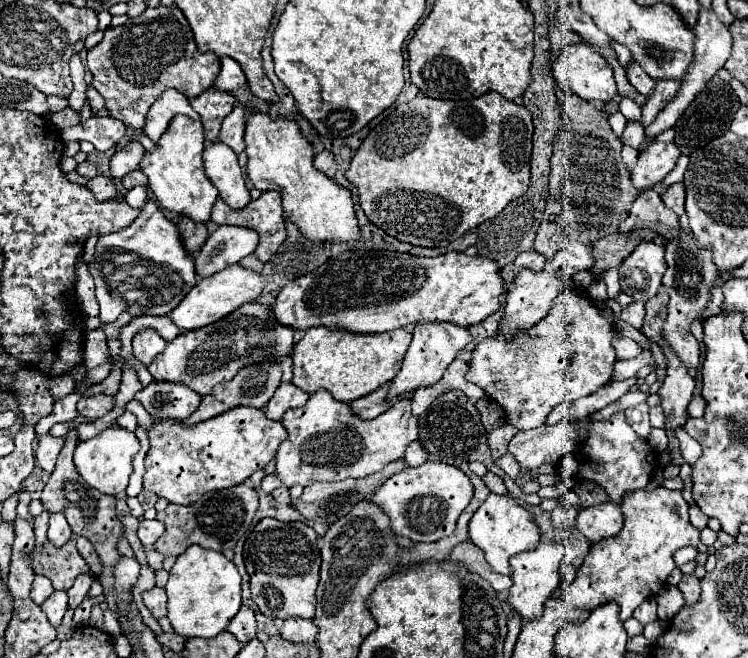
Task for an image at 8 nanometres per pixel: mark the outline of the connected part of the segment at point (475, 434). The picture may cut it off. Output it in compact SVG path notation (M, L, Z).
M449 390L441 396L437 396L433 400L433 404L429 406L429 410L419 416L419 442L423 444L423 448L437 456L441 462L447 464L459 464L459 462L471 462L471 460L479 460L483 462L491 472L499 474L501 478L505 478L507 474L497 468L497 464L493 462L491 454L489 454L489 446L487 446L487 432L481 424L479 412L477 408L469 402L469 398L461 392L461 390Z

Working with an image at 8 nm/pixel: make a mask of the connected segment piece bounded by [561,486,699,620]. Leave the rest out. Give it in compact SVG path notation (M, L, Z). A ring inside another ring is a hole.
M659 486L651 492L635 490L633 494L625 494L621 506L623 506L623 514L625 514L625 526L621 528L619 534L605 538L601 542L595 542L591 546L585 562L581 564L581 568L577 572L577 578L567 588L563 588L561 598L571 602L573 606L589 608L589 610L593 610L593 606L599 606L605 602L617 602L621 606L619 618L627 620L643 600L655 596L659 592L659 588L667 582L667 576L675 568L673 554L683 546L695 546L695 548L699 546L699 530L689 522L689 504L683 498L683 490L667 490L663 486Z

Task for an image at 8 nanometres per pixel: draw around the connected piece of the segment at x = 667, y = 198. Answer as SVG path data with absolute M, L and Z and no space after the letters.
M683 184L669 186L667 192L663 194L663 202L665 202L667 208L671 208L679 216L681 224L687 224L687 214L685 214L685 188L683 188Z

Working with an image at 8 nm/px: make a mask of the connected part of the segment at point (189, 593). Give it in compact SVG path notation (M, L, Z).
M197 544L189 546L181 556L177 556L175 566L169 572L169 582L165 586L169 596L169 622L175 634L185 638L211 638L227 628L231 618L241 608L241 576L231 560L221 552L201 548Z

